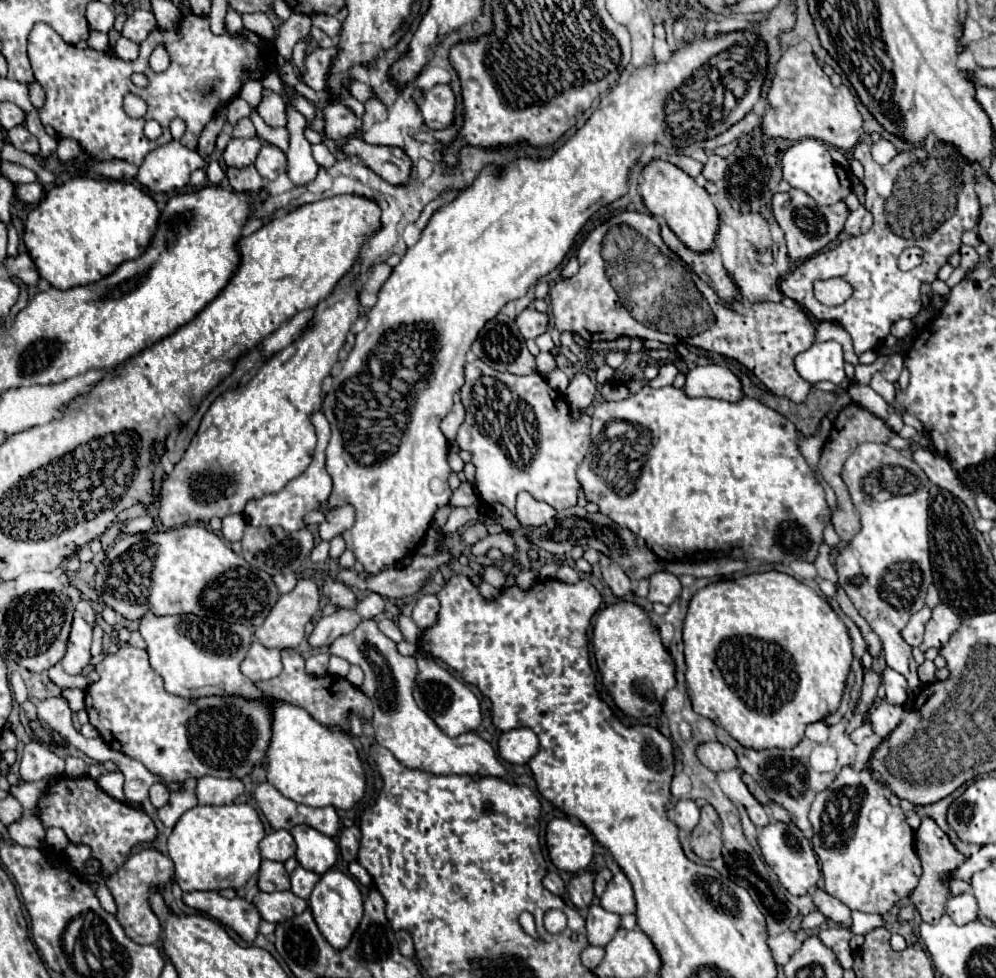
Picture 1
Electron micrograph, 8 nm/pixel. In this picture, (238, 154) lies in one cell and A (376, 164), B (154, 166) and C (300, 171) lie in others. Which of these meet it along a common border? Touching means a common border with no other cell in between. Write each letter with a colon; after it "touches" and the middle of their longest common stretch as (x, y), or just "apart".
A: apart
B: apart
C: apart

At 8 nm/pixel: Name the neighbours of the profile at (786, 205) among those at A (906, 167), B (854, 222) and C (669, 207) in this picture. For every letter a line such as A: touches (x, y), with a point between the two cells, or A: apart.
A: touches (813, 255)
B: touches (844, 222)
C: apart

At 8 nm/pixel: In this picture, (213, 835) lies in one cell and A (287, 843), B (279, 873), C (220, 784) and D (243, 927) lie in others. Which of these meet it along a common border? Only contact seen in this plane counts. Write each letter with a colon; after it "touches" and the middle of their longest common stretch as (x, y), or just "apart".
A: touches (259, 847)
B: touches (260, 867)
C: touches (217, 805)
D: touches (201, 890)

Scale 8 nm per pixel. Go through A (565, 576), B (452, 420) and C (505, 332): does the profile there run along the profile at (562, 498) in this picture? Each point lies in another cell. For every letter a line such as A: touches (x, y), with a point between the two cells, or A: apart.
A: apart
B: touches (464, 416)
C: touches (504, 370)

